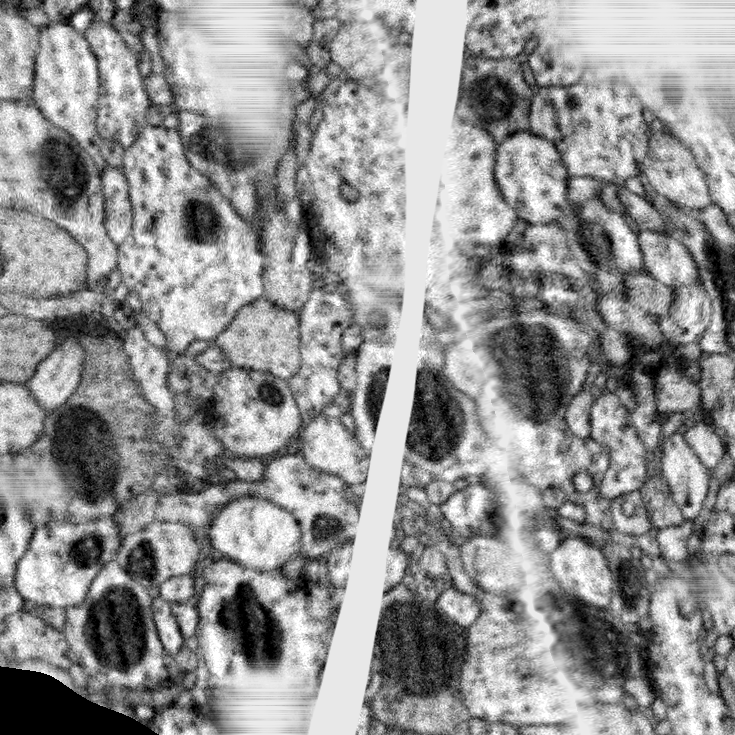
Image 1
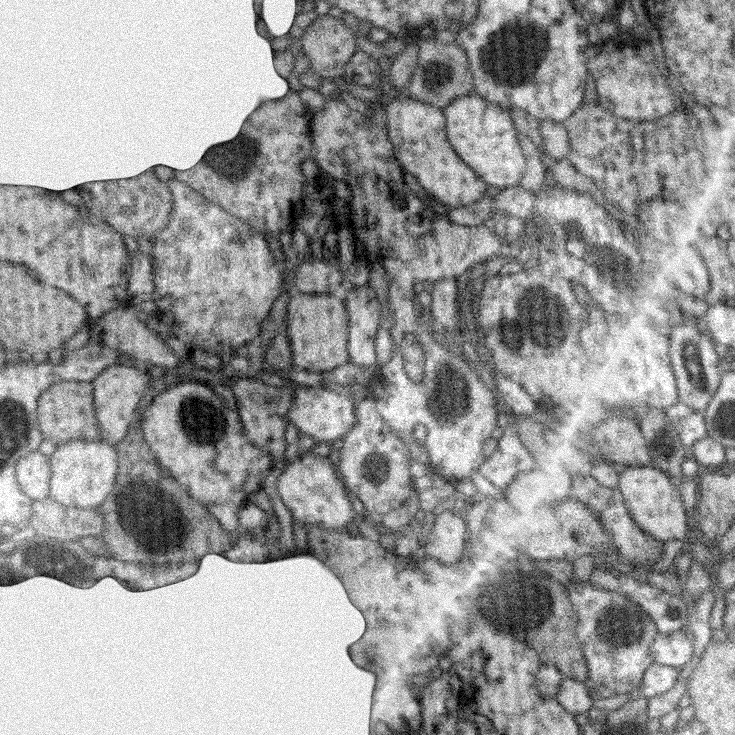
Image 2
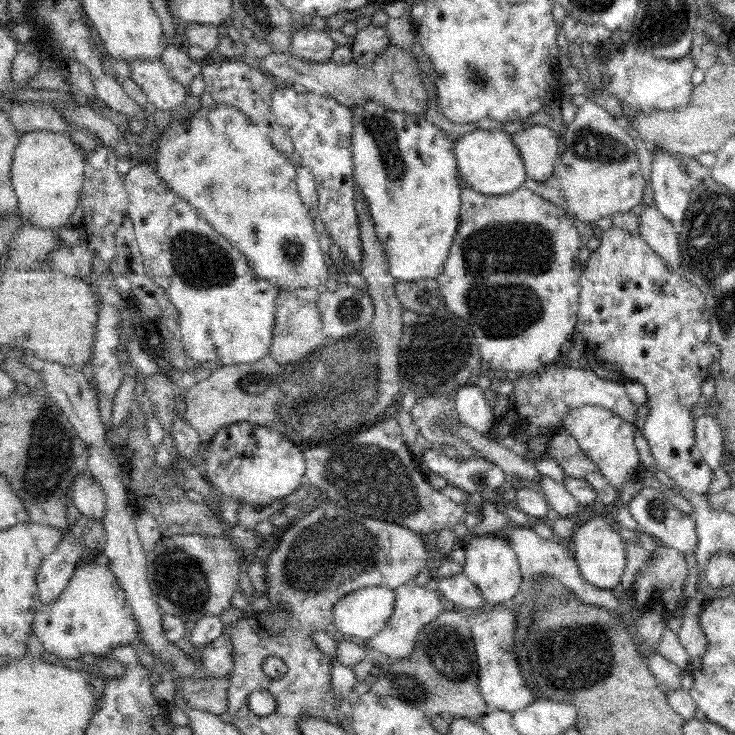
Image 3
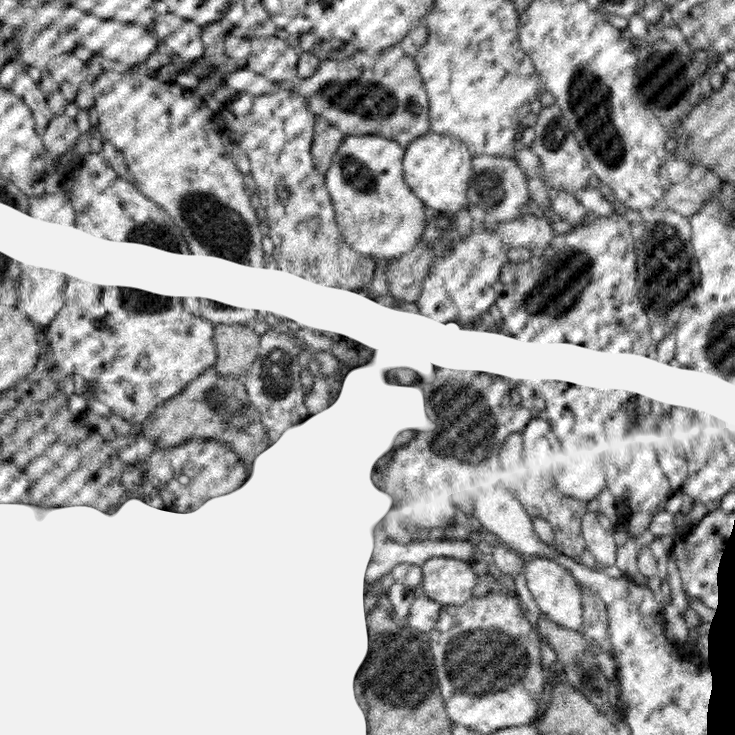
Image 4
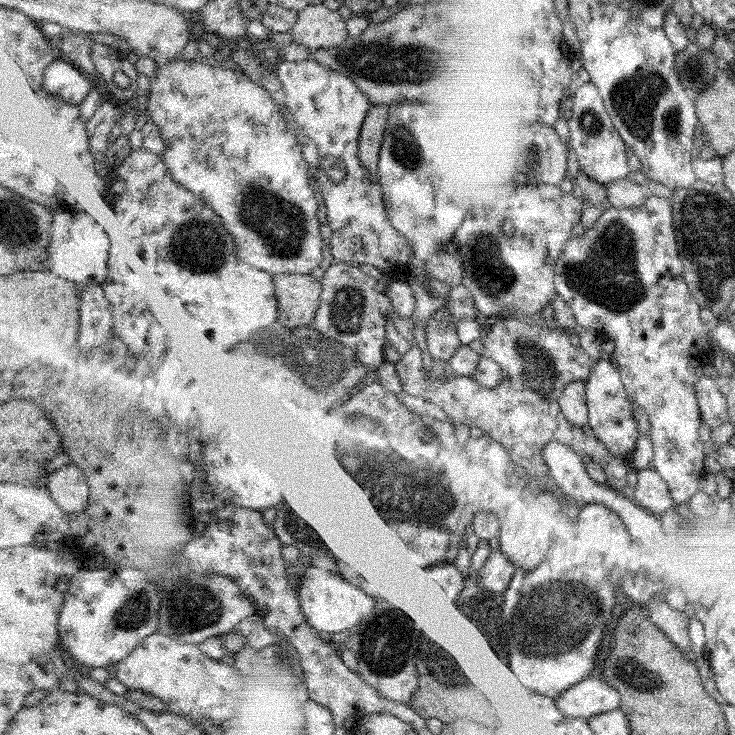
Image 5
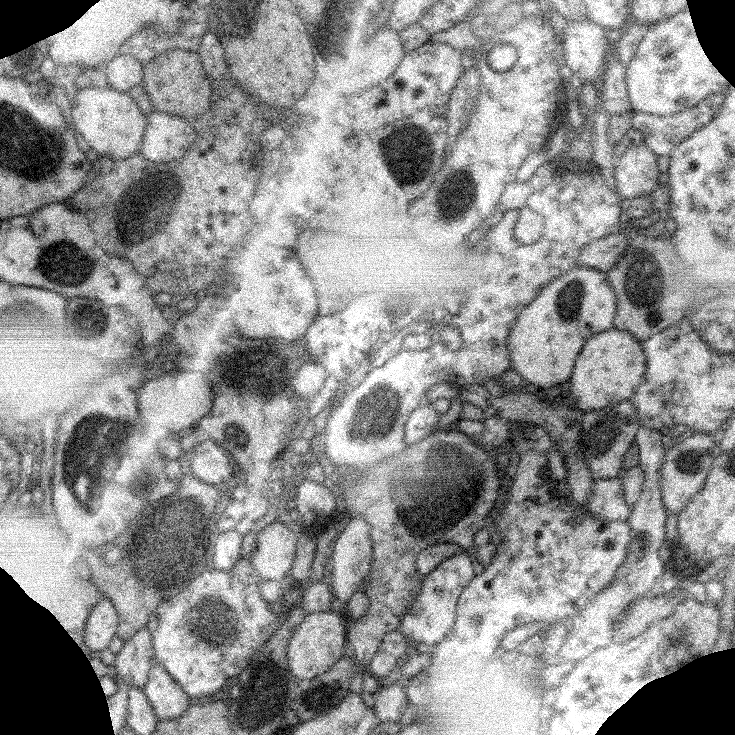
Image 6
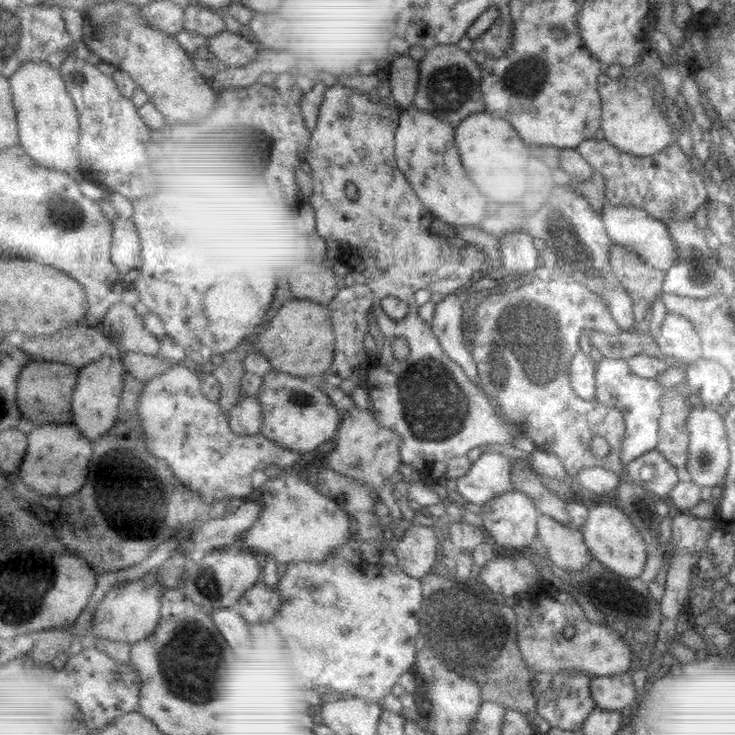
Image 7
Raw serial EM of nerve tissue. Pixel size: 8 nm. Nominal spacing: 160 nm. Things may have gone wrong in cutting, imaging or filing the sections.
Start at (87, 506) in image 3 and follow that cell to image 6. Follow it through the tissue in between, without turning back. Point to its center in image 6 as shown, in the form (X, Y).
(167, 138)

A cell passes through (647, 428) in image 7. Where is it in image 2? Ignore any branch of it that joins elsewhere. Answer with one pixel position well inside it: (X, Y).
(642, 378)

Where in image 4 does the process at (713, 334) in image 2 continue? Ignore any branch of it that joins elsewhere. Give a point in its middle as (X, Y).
(674, 465)

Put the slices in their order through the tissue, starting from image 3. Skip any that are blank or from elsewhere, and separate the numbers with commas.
3, 5, 4, 6, 1, 7, 2

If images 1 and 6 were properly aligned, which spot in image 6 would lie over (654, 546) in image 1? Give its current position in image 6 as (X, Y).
(380, 684)

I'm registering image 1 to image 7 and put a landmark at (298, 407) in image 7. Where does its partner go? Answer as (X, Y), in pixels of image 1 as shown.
(263, 400)

